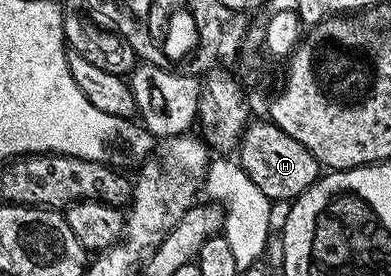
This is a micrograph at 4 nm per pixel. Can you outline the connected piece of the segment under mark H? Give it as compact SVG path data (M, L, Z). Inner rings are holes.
M255 119L246 129L246 135L240 141L240 163L243 170L264 190L264 194L269 200L289 200L291 202L298 199L304 190L308 190L320 175L320 165L318 159L296 138L284 134L284 130L277 128L269 119Z

